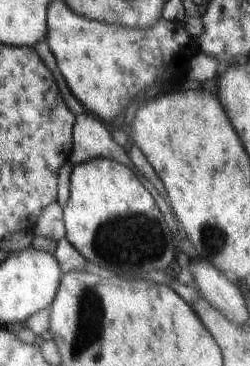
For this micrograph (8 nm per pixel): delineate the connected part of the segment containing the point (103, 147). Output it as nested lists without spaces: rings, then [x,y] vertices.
[[[89,112],[78,115],[73,142],[73,152],[69,162],[75,166],[93,159],[111,159],[132,166],[127,152],[113,141],[103,122]]]

